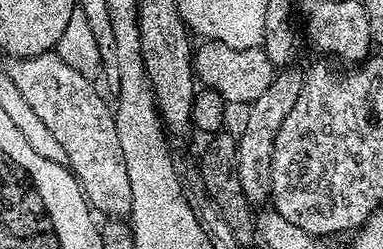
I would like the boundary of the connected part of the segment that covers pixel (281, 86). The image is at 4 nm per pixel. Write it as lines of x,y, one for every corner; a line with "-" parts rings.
279,70
272,85
268,85
268,89
264,89
264,93
260,93
260,97
256,97
256,101
245,108
246,124
242,127
242,136
239,134
236,139
236,145
242,153
241,164
238,166
240,185
254,205
265,204
270,198
270,166
274,138
280,131
280,125
284,125
284,117
292,113
292,105
296,105
296,97
300,97
304,75
301,70
299,72
292,70

